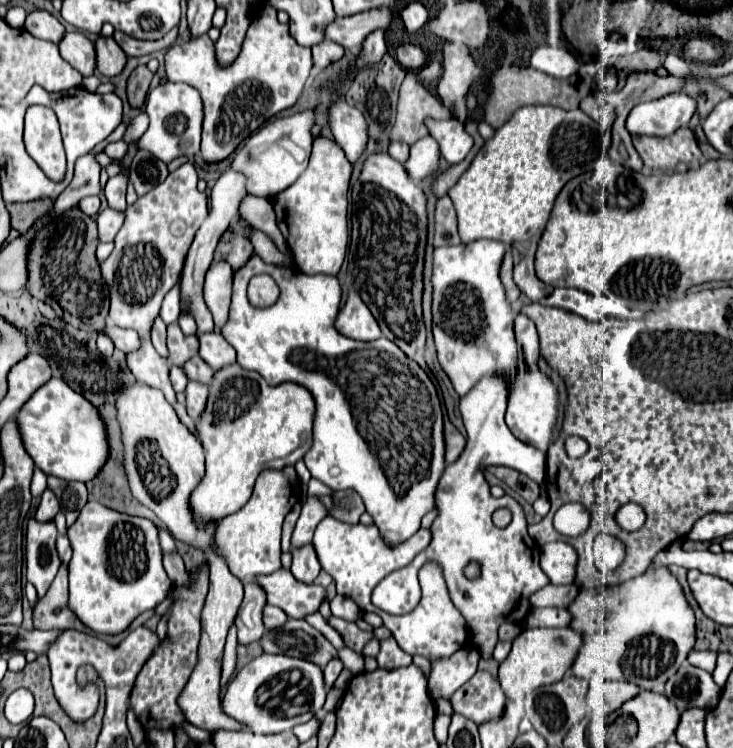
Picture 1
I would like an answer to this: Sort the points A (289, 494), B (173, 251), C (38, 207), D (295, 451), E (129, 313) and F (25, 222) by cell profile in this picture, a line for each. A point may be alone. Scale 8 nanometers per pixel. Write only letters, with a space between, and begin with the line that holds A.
A
B E
C F
D

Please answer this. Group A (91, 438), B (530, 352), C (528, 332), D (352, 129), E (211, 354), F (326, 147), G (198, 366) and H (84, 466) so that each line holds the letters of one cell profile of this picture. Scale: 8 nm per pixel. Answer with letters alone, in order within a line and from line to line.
A H
B C
D
E
F
G

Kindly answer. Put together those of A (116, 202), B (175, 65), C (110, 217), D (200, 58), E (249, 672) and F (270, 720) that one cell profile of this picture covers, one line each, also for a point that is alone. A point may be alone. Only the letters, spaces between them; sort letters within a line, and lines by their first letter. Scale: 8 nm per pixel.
A
B D
C
E F

